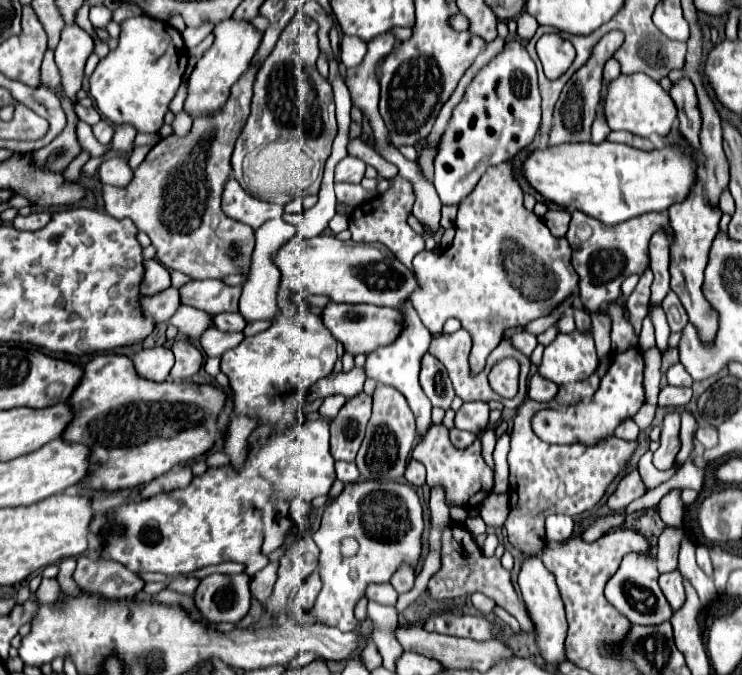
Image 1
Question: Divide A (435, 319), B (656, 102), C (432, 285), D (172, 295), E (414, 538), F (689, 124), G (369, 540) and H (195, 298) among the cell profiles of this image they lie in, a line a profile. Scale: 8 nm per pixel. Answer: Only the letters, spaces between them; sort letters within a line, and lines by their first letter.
A C
B
D
E G
F
H

